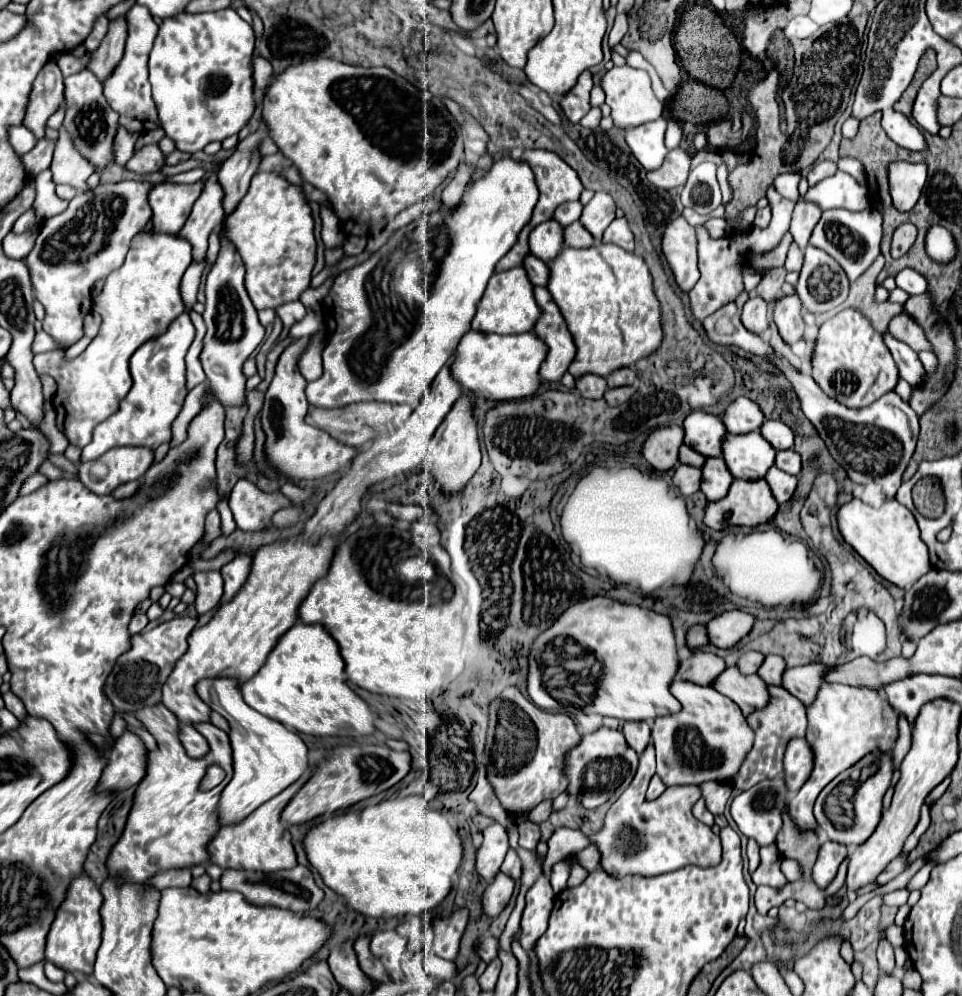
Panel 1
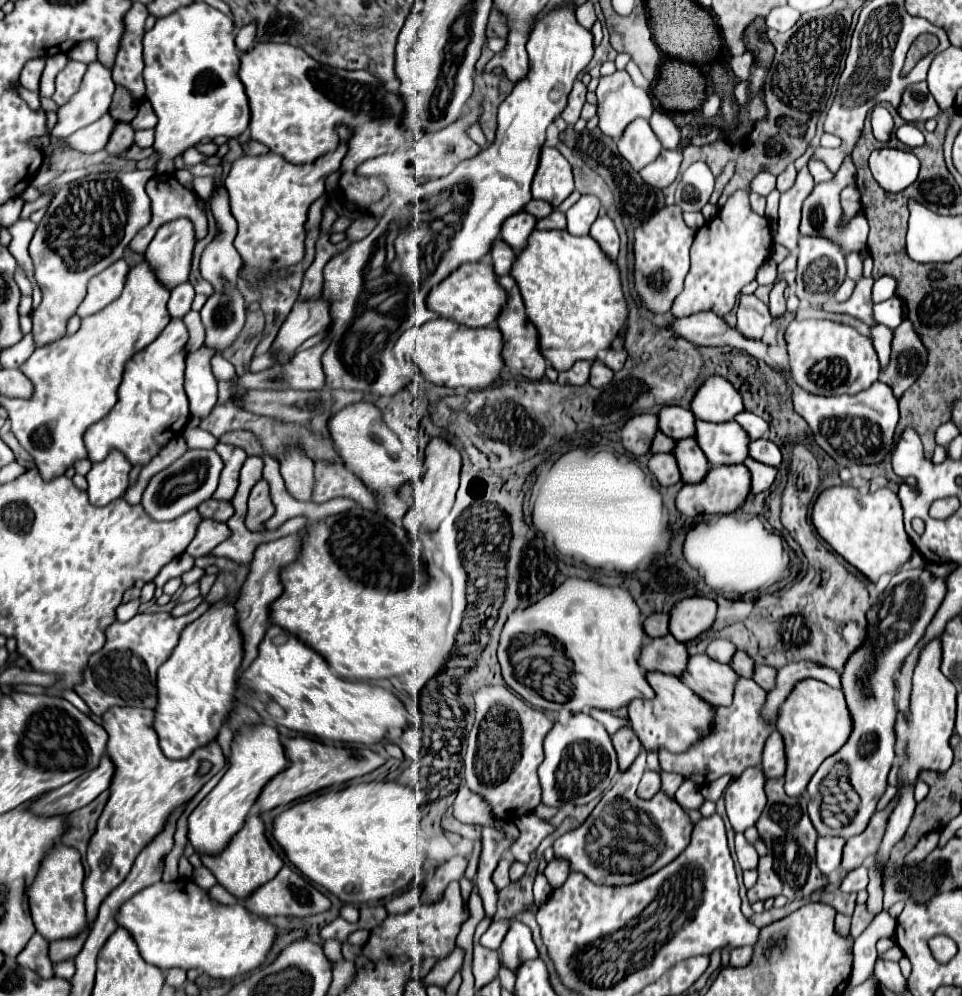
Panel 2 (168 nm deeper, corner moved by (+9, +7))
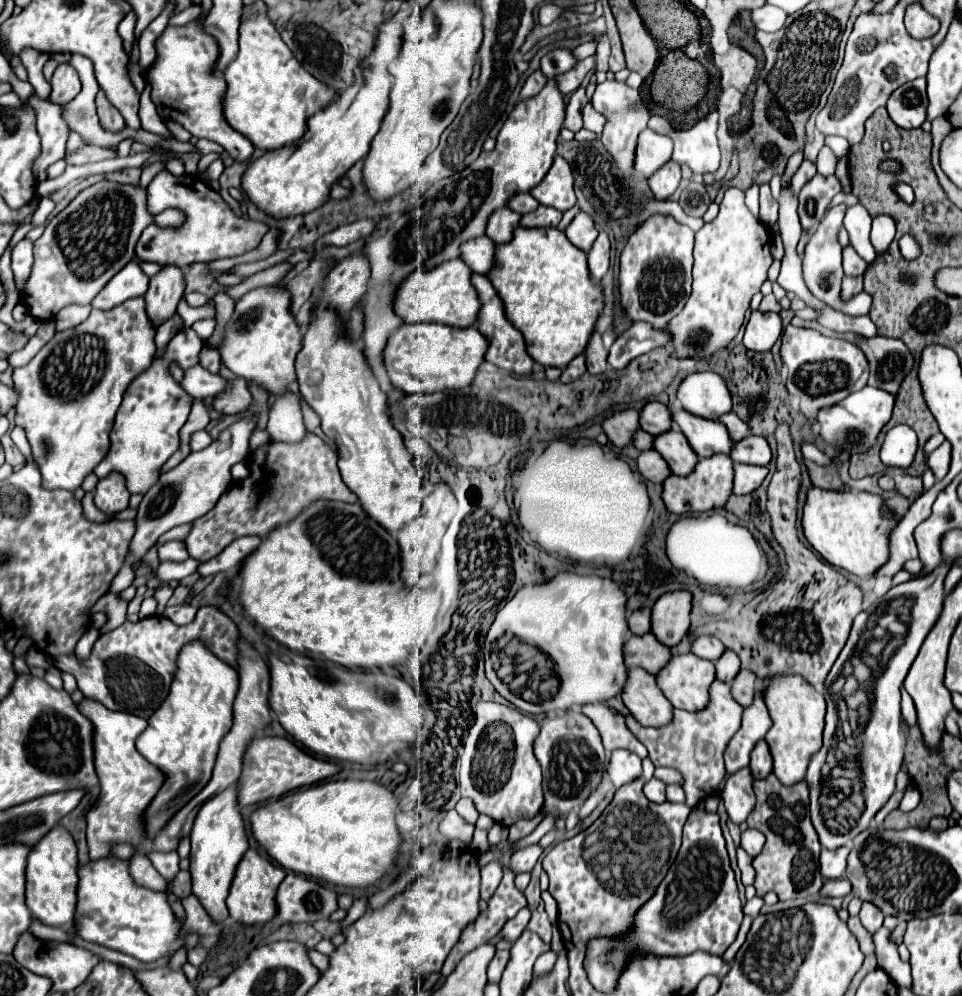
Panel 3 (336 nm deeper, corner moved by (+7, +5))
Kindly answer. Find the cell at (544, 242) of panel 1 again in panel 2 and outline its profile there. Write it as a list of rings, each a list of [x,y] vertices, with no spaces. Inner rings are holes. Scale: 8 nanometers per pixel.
[[[526,212],[512,214],[502,224],[502,230],[500,230],[502,240],[508,242],[508,246],[512,246],[514,252],[520,252],[526,246],[530,232],[534,230],[534,222],[536,222],[536,218],[532,214],[526,214]]]

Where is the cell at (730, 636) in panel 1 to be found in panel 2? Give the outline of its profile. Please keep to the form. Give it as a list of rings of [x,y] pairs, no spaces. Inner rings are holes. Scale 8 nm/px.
[[[684,598],[670,610],[668,630],[678,642],[688,642],[708,630],[716,618],[716,602],[708,598]]]

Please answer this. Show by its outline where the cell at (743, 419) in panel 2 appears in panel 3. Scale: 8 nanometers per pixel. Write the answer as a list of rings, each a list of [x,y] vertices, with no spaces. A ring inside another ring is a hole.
[[[728,412],[728,414],[724,414],[724,416],[720,416],[720,422],[728,428],[728,432],[730,432],[730,436],[732,436],[732,440],[742,440],[744,436],[748,436],[750,434],[750,428],[748,428],[748,424],[744,424],[744,420],[740,420],[734,412]]]

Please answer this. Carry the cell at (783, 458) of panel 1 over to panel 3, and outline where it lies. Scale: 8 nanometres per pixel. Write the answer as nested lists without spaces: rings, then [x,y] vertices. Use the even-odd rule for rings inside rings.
[[[746,436],[744,440],[740,440],[730,458],[734,462],[742,462],[742,464],[758,464],[758,466],[768,466],[772,462],[772,452],[768,442],[762,436]]]

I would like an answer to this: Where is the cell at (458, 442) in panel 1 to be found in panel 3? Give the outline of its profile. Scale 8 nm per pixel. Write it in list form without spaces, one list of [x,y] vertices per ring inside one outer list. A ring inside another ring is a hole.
[[[446,482],[434,484],[434,490],[424,498],[424,508],[422,508],[424,526],[420,526],[420,542],[402,544],[402,558],[406,558],[406,564],[408,564],[402,570],[402,578],[404,578],[406,586],[418,586],[418,580],[434,568],[436,556],[440,552],[440,540],[442,540],[454,512],[456,512],[456,498],[454,498],[450,486]]]

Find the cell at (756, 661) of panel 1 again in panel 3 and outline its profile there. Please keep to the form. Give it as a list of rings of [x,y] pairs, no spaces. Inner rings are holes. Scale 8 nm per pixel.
[[[698,636],[692,642],[692,652],[696,656],[706,658],[706,660],[712,660],[712,662],[716,662],[718,656],[722,656],[724,650],[726,650],[724,644],[718,638],[714,638],[714,636]]]

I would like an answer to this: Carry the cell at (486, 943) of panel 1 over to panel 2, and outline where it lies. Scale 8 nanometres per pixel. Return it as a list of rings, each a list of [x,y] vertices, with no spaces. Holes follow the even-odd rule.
[[[506,918],[504,920],[494,920],[492,926],[482,934],[480,944],[486,946],[486,948],[492,948],[492,950],[500,948],[500,942],[504,940],[508,928],[510,928],[510,920],[506,920]]]

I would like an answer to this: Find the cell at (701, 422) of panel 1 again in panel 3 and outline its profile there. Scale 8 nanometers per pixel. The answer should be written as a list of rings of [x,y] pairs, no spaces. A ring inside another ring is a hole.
[[[648,402],[644,406],[642,418],[640,418],[640,428],[644,432],[650,432],[652,436],[658,436],[662,432],[668,432],[672,428],[672,424],[674,424],[672,412],[662,402]]]

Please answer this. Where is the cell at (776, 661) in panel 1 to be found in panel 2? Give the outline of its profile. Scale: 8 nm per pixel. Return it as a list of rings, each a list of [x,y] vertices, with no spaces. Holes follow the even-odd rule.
[[[736,652],[728,664],[730,664],[730,668],[732,668],[738,676],[742,676],[742,678],[752,678],[754,662],[752,662],[752,658],[748,658],[748,654]]]

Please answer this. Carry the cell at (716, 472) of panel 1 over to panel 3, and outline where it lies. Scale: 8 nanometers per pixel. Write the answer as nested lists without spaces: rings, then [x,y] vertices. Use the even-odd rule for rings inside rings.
[[[672,428],[654,438],[654,448],[664,456],[670,464],[672,474],[688,476],[694,470],[694,462],[698,462],[698,454],[692,452],[688,440],[682,436],[680,428]]]

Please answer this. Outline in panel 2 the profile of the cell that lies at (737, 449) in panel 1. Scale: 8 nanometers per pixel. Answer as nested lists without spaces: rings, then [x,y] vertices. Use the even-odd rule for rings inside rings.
[[[696,420],[694,438],[708,458],[710,466],[742,464],[748,456],[750,438],[744,434],[744,430],[740,430],[740,426],[736,426],[734,420],[720,424]]]

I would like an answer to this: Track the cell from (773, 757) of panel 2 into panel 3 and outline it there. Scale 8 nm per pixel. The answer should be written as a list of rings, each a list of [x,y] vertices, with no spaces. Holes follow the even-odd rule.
[[[760,740],[754,746],[752,756],[750,756],[750,768],[752,768],[754,778],[762,778],[762,776],[772,774],[772,756],[770,756],[768,744],[764,740]]]

